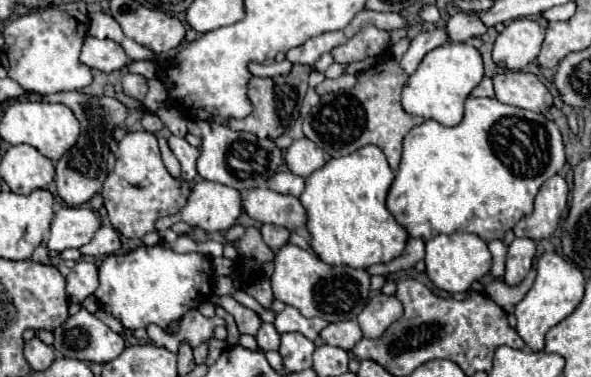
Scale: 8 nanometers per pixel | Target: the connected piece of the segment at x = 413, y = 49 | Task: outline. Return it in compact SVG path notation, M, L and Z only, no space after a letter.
M443 25L443 27L437 27L437 29L433 29L433 31L423 31L423 33L415 35L415 37L411 39L411 43L409 43L407 53L405 53L403 59L401 59L401 67L405 69L407 75L411 75L411 73L419 67L421 59L423 59L431 49L435 49L435 47L447 43L447 41L449 41L449 35L447 35L445 25Z

